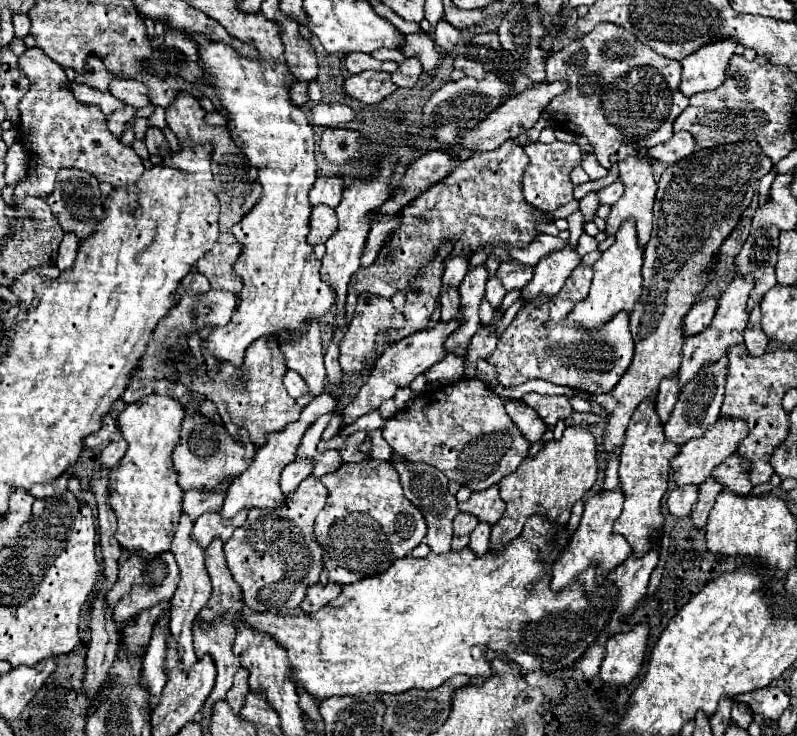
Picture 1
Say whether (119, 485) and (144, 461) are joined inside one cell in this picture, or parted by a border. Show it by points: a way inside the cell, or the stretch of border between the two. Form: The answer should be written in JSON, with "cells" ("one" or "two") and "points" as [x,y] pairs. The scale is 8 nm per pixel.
{"cells":"one","points":[[141,486]]}

